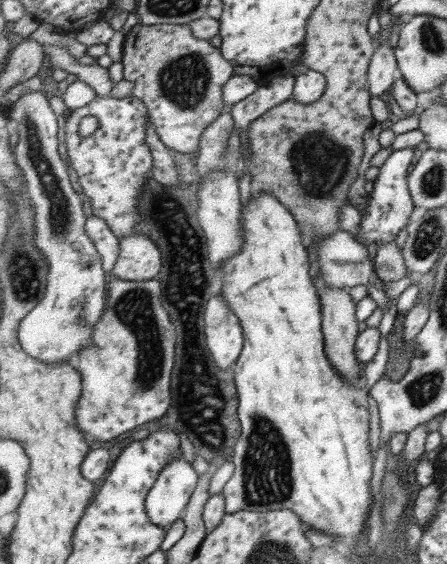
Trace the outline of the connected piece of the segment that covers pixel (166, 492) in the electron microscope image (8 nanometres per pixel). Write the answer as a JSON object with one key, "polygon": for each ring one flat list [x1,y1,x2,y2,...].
{"polygon":[[182,456,174,458,158,477,157,483,150,489,148,498,146,499,146,510,148,510,150,520,158,526,162,526,166,533,176,520,180,520,185,514,186,507,189,506,190,499,193,498,194,491,198,486,200,478,196,474,196,470,192,468,190,462,185,462]]}

